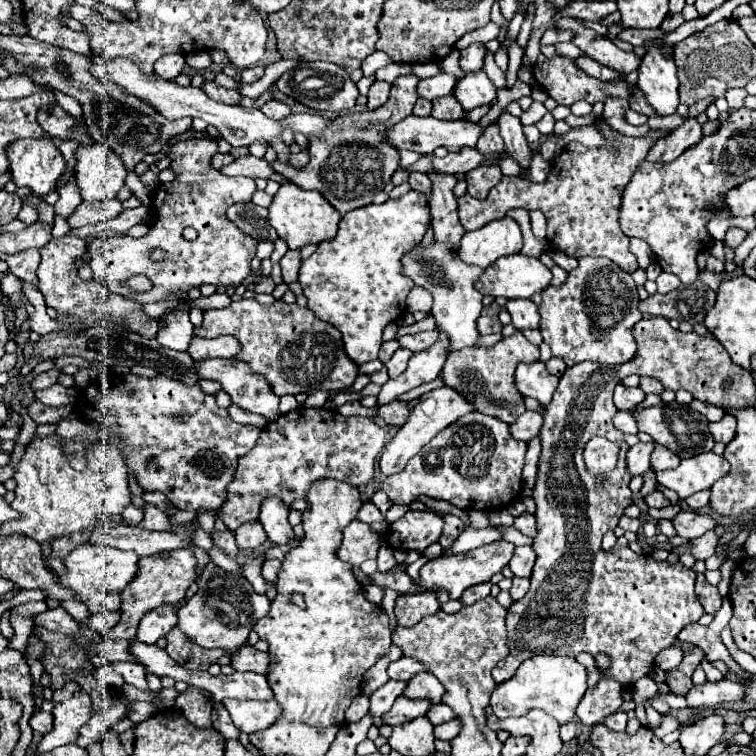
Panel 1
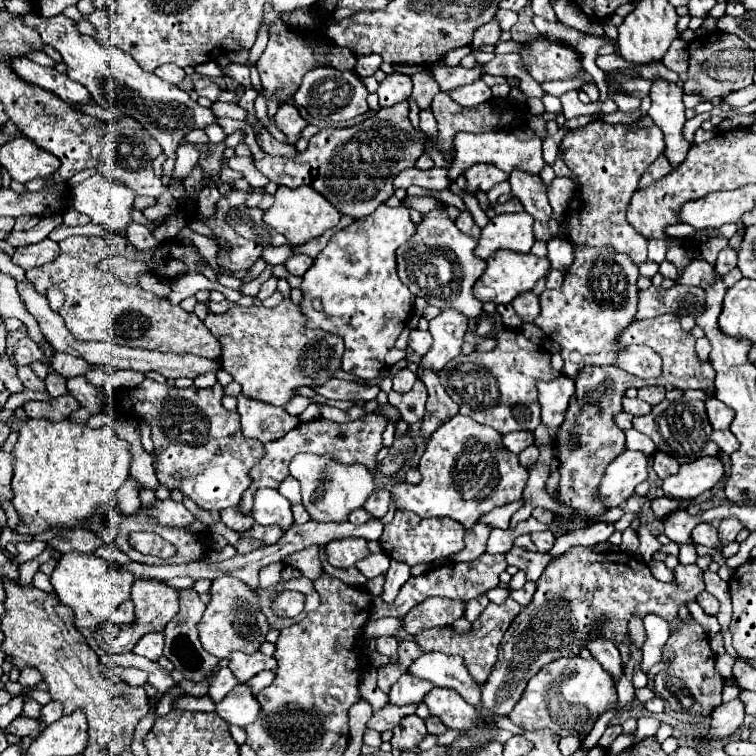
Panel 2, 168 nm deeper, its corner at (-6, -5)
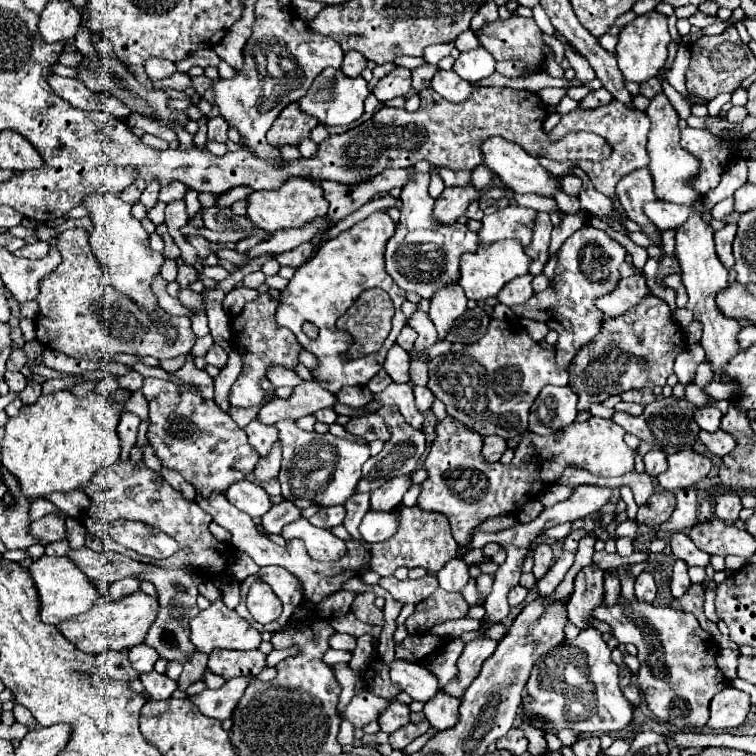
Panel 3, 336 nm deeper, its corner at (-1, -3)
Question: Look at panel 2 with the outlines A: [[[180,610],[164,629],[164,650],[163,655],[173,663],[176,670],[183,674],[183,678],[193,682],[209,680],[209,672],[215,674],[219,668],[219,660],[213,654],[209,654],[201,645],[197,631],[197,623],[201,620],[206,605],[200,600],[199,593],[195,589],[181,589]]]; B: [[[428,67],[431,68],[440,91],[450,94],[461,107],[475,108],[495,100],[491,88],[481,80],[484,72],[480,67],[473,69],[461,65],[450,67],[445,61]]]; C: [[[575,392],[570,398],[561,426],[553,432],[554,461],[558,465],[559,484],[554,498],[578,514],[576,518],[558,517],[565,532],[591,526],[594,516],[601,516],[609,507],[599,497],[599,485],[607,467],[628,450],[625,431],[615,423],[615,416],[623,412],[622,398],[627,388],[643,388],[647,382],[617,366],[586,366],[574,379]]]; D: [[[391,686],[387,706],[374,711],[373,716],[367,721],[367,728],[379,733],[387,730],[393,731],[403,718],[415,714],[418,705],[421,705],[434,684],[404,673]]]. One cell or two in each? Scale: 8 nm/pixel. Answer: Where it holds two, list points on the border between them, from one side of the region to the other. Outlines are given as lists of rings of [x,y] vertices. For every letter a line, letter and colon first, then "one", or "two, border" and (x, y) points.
A: one
B: two, border (480, 79), (460, 85), (449, 93)
C: one
D: two, border (388, 703), (396, 705), (415, 703), (417, 705)

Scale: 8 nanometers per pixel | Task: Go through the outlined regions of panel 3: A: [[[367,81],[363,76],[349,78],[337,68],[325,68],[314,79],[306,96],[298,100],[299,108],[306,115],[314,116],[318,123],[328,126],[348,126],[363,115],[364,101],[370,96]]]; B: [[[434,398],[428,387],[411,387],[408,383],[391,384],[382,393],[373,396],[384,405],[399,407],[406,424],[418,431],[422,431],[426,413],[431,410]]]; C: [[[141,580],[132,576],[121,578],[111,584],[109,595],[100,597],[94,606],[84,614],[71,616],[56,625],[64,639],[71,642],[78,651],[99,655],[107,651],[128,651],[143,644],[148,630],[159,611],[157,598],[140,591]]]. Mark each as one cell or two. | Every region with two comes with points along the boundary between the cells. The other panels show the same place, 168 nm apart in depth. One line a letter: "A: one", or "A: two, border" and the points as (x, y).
A: one
B: two, border (413, 387), (414, 403), (425, 414)
C: two, border (139, 590), (137, 589), (118, 599), (108, 595)

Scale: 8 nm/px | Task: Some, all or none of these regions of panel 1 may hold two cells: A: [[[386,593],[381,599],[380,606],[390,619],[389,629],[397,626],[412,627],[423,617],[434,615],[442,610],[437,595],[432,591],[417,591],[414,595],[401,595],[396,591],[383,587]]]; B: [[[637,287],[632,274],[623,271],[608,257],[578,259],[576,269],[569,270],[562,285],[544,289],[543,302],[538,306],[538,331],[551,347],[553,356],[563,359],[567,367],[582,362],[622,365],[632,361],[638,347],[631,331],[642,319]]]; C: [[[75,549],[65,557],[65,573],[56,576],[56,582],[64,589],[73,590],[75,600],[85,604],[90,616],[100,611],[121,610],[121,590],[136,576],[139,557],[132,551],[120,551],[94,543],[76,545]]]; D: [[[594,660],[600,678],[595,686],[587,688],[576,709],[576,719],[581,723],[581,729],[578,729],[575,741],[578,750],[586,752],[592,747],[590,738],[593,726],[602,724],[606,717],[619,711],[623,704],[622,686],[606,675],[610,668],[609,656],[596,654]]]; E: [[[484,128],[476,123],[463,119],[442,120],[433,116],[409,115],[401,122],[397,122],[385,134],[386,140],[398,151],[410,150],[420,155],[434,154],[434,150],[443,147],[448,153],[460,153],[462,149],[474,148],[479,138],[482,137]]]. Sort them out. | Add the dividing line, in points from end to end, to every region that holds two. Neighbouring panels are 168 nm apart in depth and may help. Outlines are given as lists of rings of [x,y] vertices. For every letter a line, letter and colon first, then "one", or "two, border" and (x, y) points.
A: two, border (400, 594), (393, 606), (395, 618), (399, 625)
B: one
C: one
D: one
E: one

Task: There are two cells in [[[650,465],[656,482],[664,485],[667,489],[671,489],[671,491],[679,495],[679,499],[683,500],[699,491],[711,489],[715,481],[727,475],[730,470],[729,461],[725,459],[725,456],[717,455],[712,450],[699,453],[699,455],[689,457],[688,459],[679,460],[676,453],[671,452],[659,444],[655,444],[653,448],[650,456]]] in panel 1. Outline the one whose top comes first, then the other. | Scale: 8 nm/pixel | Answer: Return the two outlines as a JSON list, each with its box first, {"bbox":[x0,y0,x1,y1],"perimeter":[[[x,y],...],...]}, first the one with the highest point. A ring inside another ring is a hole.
[{"bbox":[650,444,680,473],"perimeter":[[[655,444],[650,456],[650,465],[651,471],[656,473],[668,469],[675,469],[680,465],[680,460],[676,453],[662,447],[662,445]]]},{"bbox":[654,451,730,499],"perimeter":[[[713,451],[699,453],[694,457],[680,460],[675,469],[654,473],[656,482],[679,495],[679,499],[687,499],[690,495],[702,490],[711,489],[730,470],[725,456]]]}]

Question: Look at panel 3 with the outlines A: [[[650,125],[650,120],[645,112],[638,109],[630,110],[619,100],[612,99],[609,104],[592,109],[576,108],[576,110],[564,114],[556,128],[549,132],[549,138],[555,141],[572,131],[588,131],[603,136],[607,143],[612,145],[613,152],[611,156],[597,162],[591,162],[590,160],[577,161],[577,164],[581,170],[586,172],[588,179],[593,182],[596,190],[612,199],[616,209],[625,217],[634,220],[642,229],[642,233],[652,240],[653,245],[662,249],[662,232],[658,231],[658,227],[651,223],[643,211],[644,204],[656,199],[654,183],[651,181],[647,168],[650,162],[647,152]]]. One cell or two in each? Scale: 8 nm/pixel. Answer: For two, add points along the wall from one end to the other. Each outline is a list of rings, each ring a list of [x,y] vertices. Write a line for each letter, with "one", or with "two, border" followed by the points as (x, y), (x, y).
A: two, border (646, 168), (642, 167), (626, 173), (614, 185), (614, 197), (621, 207), (622, 213)

